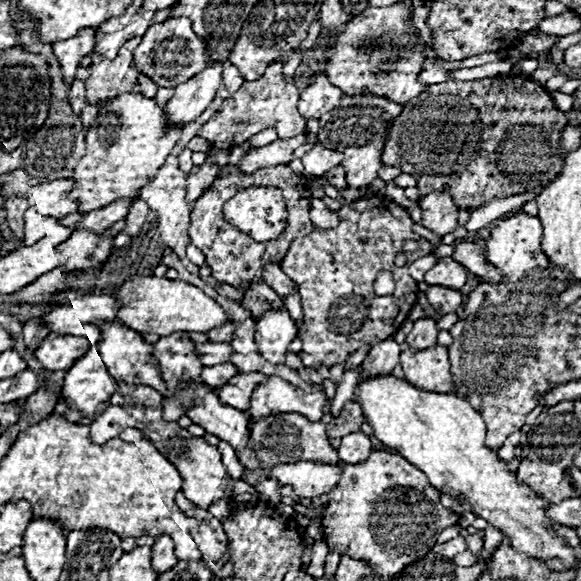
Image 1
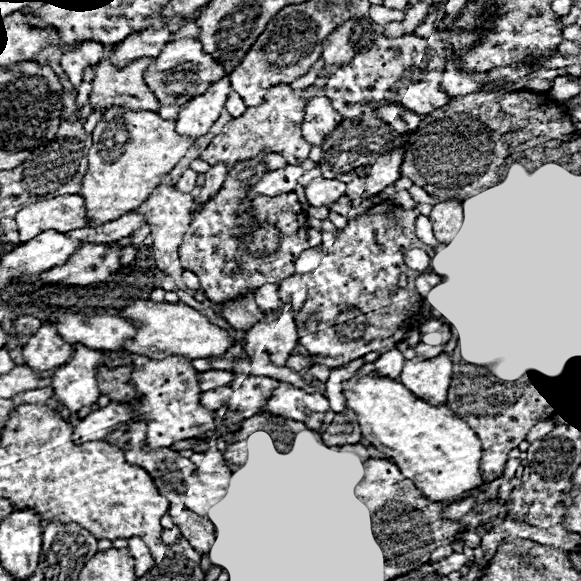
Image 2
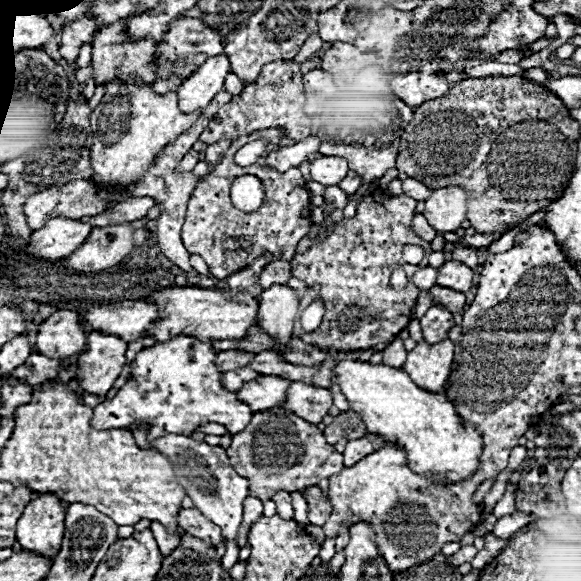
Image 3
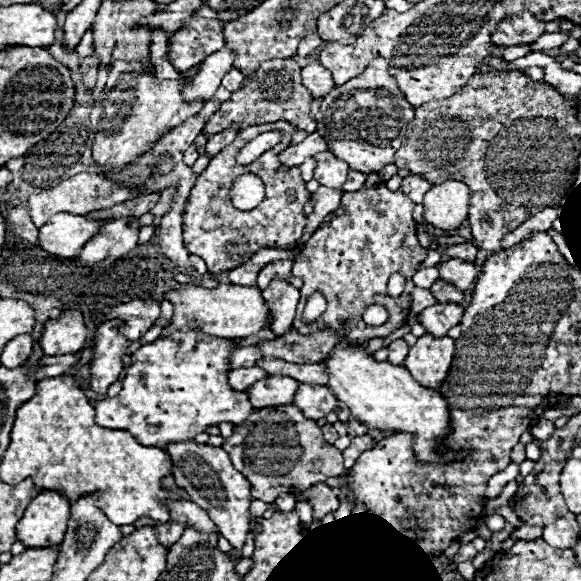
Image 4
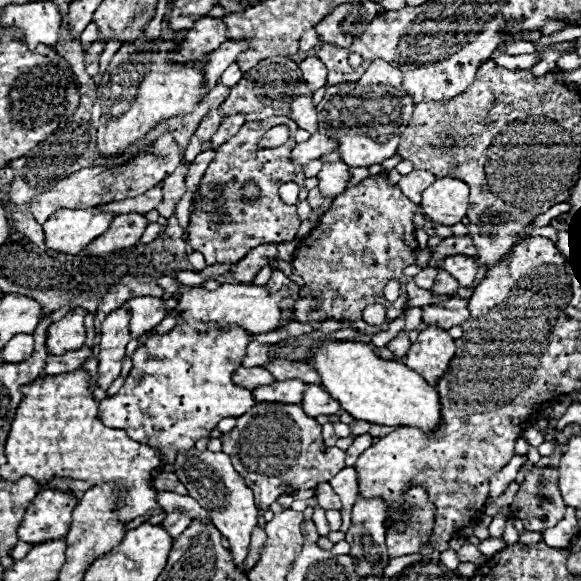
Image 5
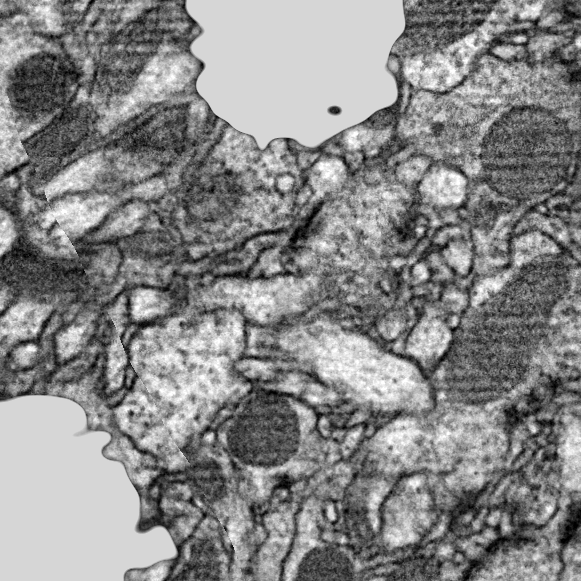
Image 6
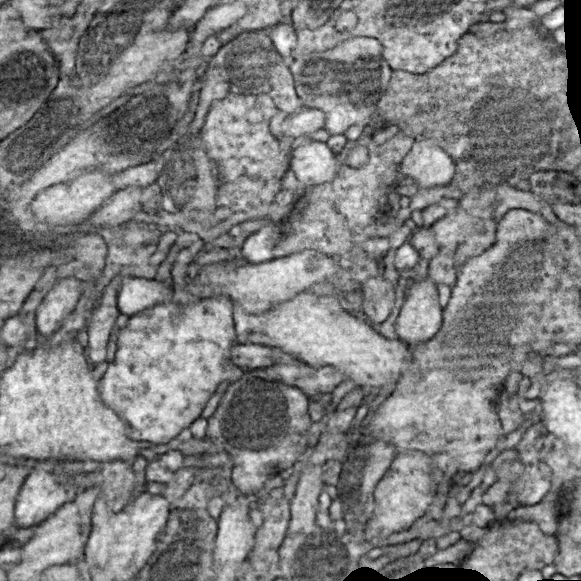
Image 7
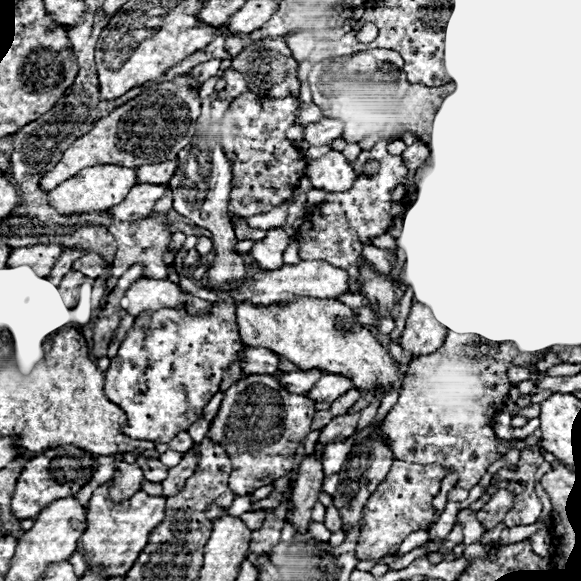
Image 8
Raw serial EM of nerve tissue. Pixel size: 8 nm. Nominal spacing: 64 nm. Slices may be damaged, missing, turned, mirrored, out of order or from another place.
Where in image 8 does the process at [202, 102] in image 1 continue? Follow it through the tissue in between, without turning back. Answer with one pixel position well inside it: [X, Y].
[257, 11]

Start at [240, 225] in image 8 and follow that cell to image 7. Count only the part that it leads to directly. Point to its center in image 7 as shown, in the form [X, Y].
[240, 233]

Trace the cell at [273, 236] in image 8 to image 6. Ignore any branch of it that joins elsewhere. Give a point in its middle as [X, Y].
[270, 262]

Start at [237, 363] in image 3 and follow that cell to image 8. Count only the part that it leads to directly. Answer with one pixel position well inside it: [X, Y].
[315, 334]

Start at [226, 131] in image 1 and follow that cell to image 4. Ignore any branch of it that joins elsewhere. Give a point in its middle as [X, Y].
[275, 92]

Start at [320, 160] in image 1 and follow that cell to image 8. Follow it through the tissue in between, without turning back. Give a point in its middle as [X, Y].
[331, 173]

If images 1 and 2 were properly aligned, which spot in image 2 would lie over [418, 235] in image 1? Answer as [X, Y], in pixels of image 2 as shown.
[427, 250]

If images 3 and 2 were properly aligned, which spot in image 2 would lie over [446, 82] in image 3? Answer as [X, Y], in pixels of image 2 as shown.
[457, 90]

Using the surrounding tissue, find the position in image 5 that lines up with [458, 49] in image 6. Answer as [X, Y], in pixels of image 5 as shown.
[462, 58]

